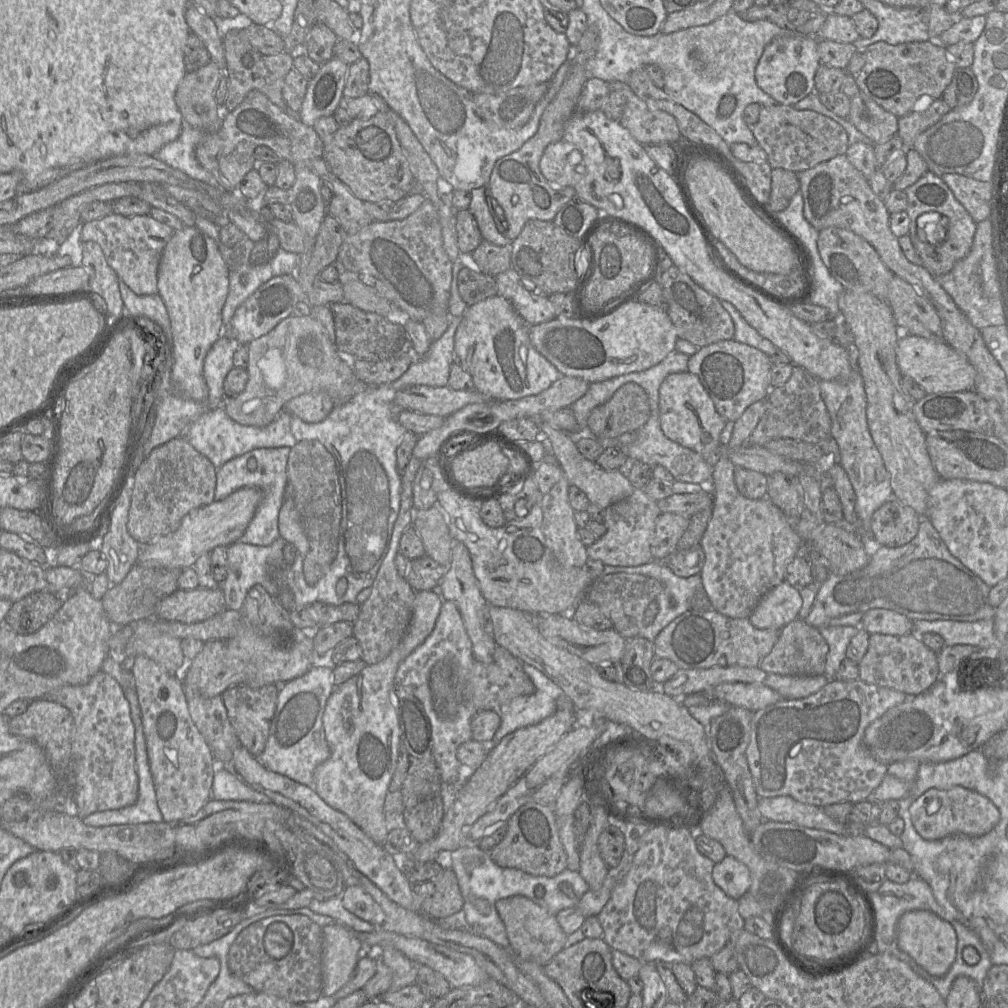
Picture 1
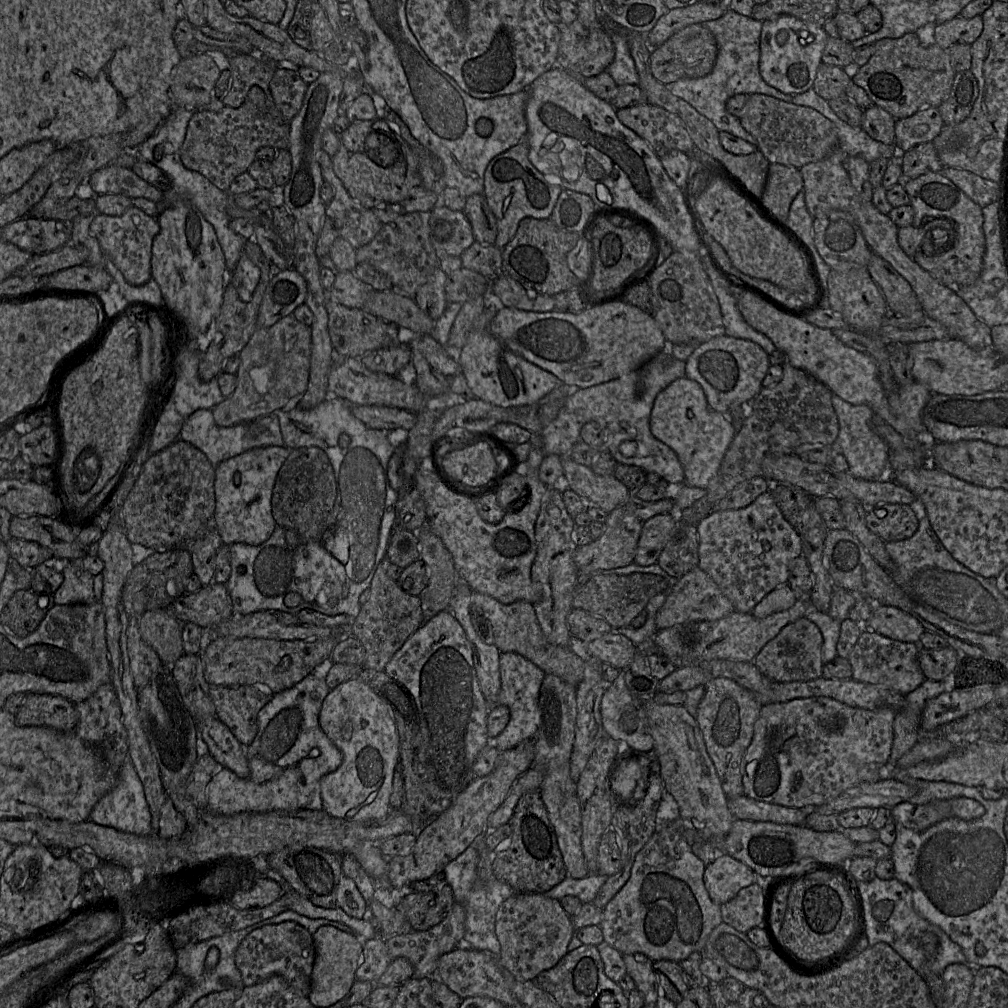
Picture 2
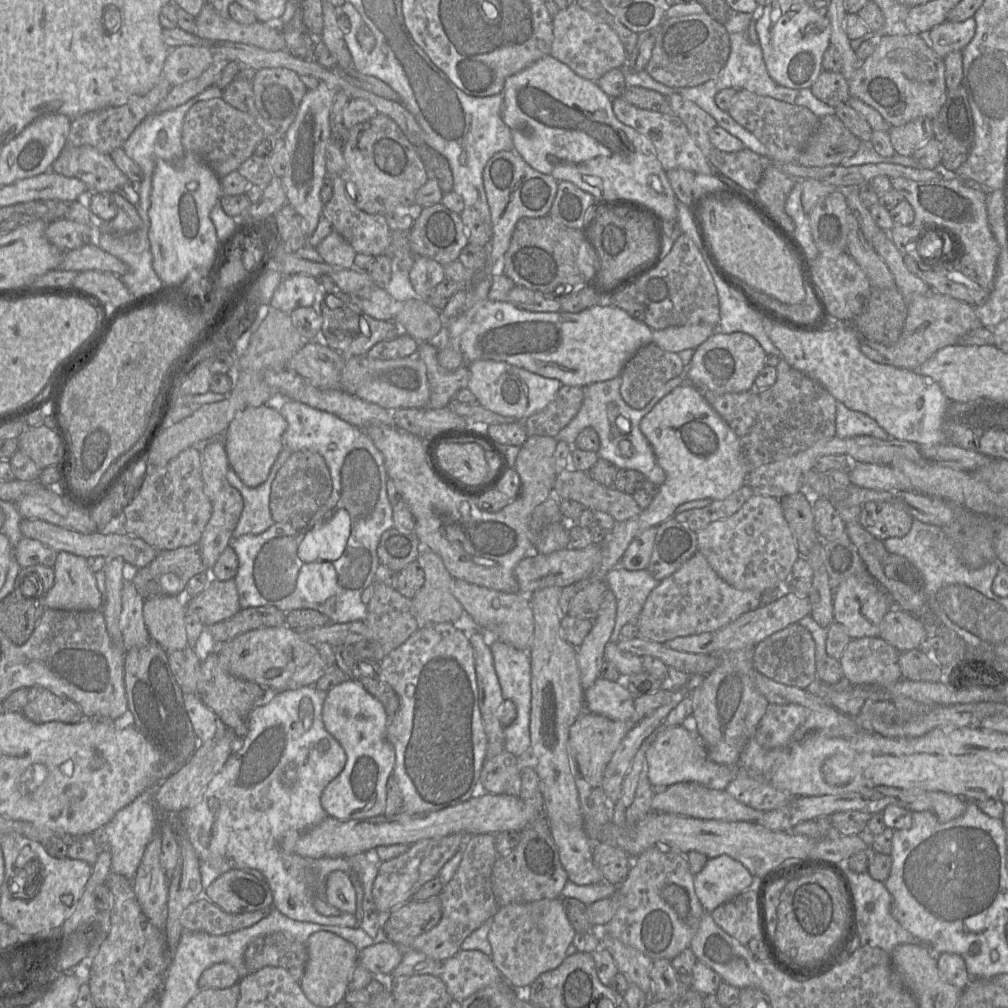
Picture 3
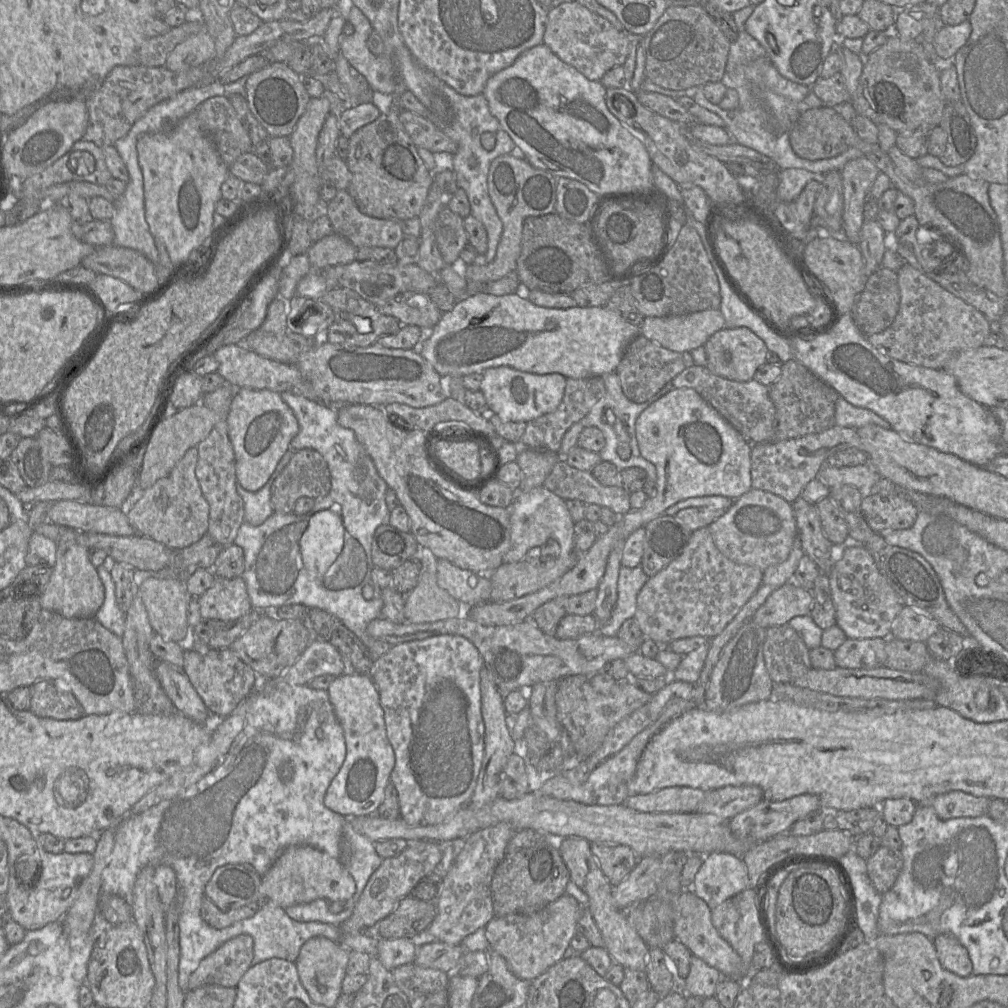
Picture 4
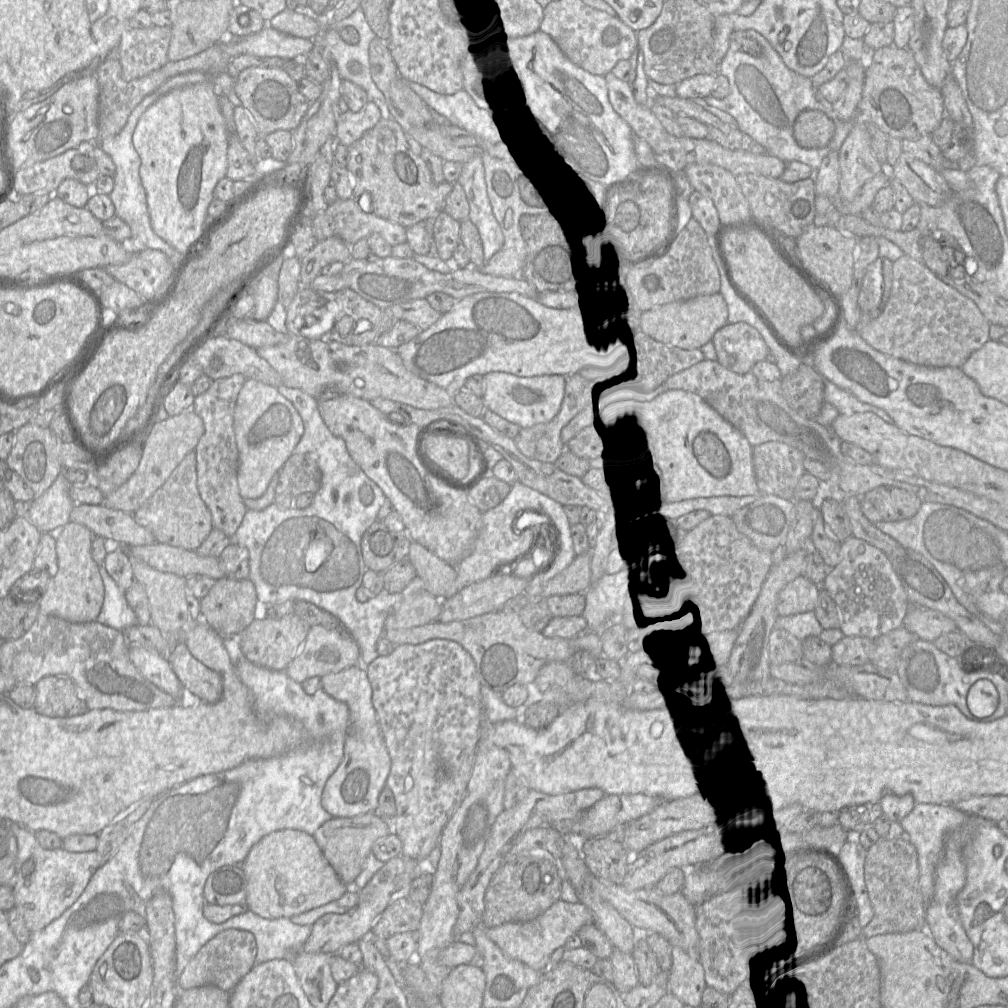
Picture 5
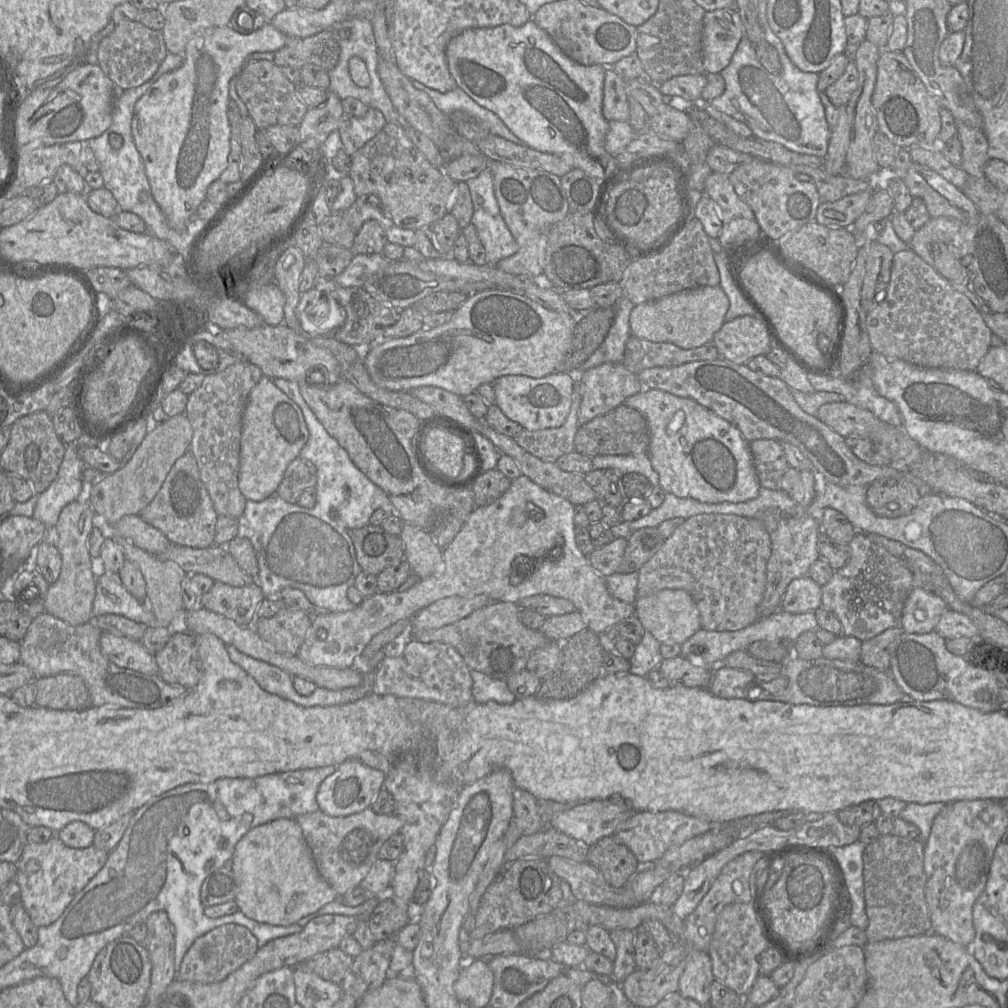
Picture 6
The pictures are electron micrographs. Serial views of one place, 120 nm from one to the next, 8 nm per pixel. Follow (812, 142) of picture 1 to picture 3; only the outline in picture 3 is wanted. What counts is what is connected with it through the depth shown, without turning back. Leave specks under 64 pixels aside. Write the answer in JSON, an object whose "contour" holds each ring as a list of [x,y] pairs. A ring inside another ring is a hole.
{"contour":[[[738,90],[731,100],[729,115],[752,133],[767,149],[771,161],[796,162],[819,125],[819,118],[807,107],[789,104],[748,90]]]}

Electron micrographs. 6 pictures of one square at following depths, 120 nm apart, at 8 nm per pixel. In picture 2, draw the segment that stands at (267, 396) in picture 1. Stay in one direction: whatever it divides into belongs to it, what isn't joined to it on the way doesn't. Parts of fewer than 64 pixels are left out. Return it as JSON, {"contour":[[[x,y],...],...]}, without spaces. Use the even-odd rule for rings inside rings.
{"contour":[[[293,314],[285,316],[268,328],[257,328],[239,356],[241,362],[236,373],[237,385],[234,392],[210,409],[215,423],[221,427],[251,422],[262,416],[275,414],[305,393],[310,378],[311,327],[299,322]]]}

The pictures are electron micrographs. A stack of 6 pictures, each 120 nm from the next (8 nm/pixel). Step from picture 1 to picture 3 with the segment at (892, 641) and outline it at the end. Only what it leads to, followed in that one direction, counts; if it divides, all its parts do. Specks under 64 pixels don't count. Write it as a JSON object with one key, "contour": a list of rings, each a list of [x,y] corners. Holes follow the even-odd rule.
{"contour":[[[881,636],[851,639],[845,647],[839,662],[843,678],[852,685],[876,686],[887,689],[901,679],[898,664],[900,651]]]}

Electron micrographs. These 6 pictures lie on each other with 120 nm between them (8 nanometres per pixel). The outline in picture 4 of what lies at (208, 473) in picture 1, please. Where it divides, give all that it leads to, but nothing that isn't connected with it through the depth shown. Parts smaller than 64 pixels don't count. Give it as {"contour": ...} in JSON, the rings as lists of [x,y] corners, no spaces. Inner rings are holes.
{"contour":[[[198,448],[184,454],[171,472],[136,495],[126,506],[126,516],[137,534],[147,536],[172,550],[181,550],[198,542],[208,531],[209,504],[195,474]]]}

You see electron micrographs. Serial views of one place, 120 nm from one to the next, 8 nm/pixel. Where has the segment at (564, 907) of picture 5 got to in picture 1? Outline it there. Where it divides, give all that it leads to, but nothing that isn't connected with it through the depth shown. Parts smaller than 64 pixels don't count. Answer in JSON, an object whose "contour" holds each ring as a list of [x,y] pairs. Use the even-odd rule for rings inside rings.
{"contour":[[[511,896],[498,900],[496,910],[505,926],[509,951],[517,958],[545,966],[564,947],[567,936],[557,922],[556,915],[525,896]]]}

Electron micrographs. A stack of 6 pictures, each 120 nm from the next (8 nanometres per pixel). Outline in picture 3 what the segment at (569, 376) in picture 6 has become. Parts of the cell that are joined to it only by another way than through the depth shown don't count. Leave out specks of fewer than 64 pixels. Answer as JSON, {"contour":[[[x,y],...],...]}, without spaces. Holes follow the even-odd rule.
{"contour":[[[477,360],[467,365],[471,372],[468,389],[476,396],[478,403],[494,413],[518,421],[524,421],[545,408],[563,385],[557,379],[540,376],[507,362]]]}

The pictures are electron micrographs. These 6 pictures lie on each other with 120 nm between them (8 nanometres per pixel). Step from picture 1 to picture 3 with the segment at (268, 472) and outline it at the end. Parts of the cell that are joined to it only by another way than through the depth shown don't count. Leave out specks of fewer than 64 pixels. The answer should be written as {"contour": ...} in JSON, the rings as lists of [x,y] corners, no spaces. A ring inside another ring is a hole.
{"contour":[[[284,445],[266,481],[255,488],[246,486],[235,471],[229,468],[227,481],[240,492],[244,503],[241,516],[232,534],[233,538],[244,534],[261,534],[275,523],[270,512],[271,486],[278,471],[292,453],[290,448]]]}

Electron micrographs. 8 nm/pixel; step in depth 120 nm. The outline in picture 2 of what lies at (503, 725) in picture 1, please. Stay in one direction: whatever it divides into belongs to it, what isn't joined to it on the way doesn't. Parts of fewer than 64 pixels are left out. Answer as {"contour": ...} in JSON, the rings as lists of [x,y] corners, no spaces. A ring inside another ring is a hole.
{"contour":[[[502,652],[500,654],[499,671],[501,683],[497,704],[509,708],[510,720],[495,739],[489,740],[489,745],[495,746],[499,751],[504,751],[516,747],[525,740],[534,738],[540,722],[539,690],[546,673],[533,662],[515,652]]]}

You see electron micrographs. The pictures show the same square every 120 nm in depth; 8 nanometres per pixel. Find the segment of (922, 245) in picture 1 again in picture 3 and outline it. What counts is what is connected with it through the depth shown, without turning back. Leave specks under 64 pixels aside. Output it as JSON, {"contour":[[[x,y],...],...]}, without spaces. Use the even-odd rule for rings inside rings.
{"contour":[[[955,173],[926,181],[914,181],[904,177],[890,179],[892,187],[904,196],[914,210],[912,226],[930,227],[930,229],[938,227],[940,230],[948,231],[943,252],[940,252],[938,257],[928,257],[937,261],[931,261],[932,264],[925,265],[934,267],[934,270],[922,270],[918,262],[907,253],[903,254],[903,259],[909,271],[940,294],[972,306],[985,303],[994,287],[1000,252],[1000,247],[988,223],[986,192],[966,186]]]}

